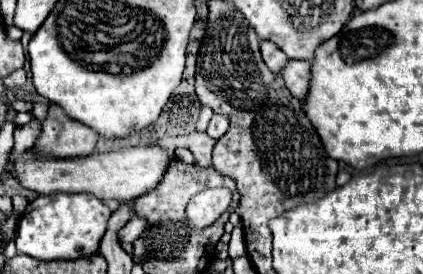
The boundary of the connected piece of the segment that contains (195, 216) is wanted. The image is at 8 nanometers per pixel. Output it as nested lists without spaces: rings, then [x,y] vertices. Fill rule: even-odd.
[[[226,187],[204,189],[188,203],[188,223],[198,227],[212,225],[230,207],[230,201],[232,195]]]

